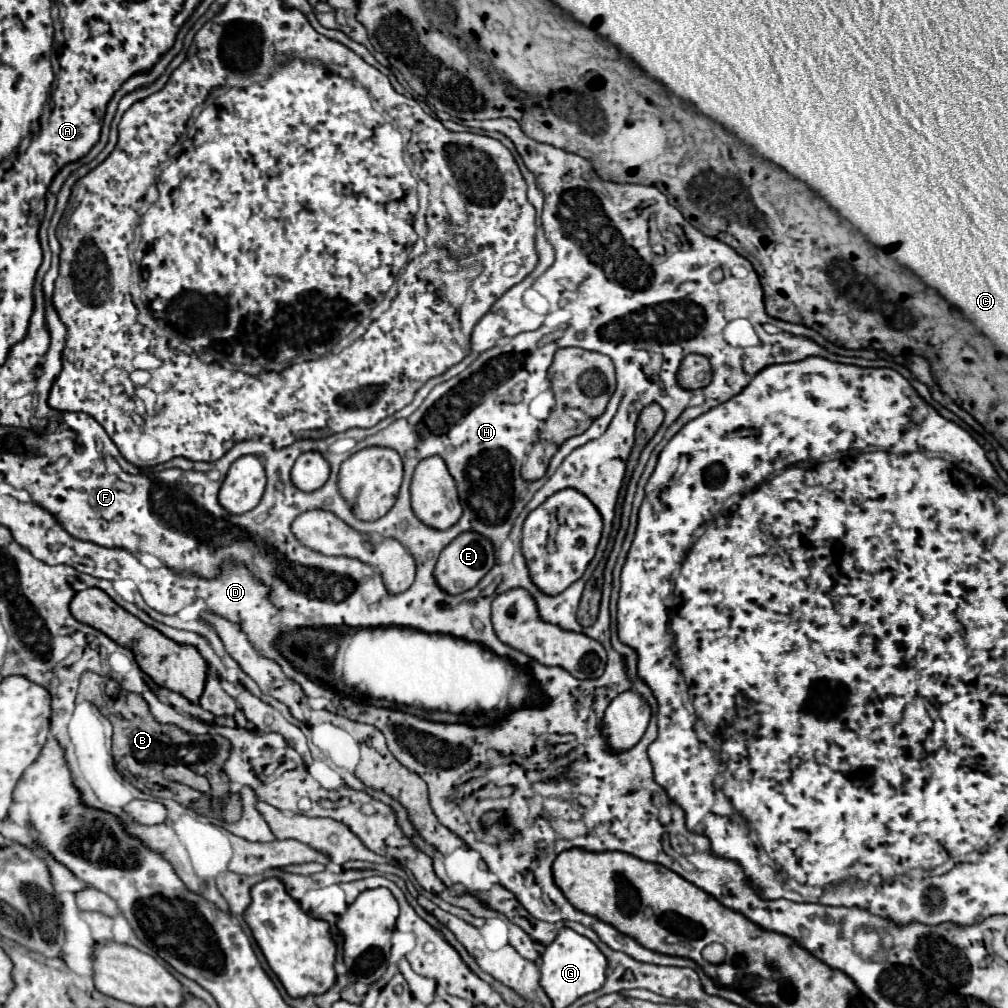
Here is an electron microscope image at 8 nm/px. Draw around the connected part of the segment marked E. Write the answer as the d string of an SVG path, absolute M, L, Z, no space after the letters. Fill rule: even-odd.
M462 532L440 552L434 576L440 584L440 588L446 590L448 594L462 594L466 590L474 588L492 570L494 564L496 564L496 556L494 556L492 542L484 536L480 536L478 532Z

